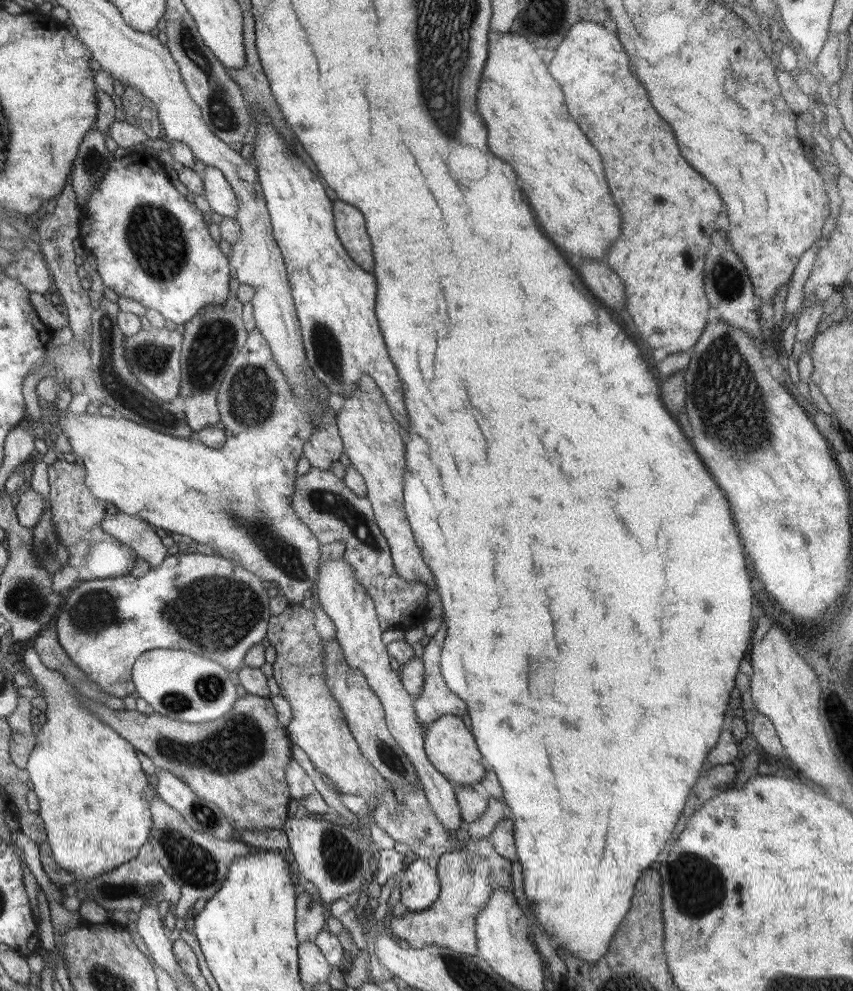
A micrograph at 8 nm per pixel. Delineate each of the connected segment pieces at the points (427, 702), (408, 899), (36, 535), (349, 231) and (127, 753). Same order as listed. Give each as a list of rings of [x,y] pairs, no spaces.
[[[442,621],[422,653],[424,681],[420,695],[413,698],[413,708],[423,727],[443,715],[461,717],[466,713],[466,704],[447,688],[440,673],[440,652],[445,635],[446,626]]]
[[[411,858],[406,864],[403,878],[398,882],[400,903],[409,912],[425,910],[440,891],[436,867],[417,858]]]
[[[45,504],[45,511],[39,518],[39,522],[30,530],[32,538],[29,550],[33,554],[35,564],[41,566],[51,576],[65,566],[69,560],[69,553],[65,547],[59,545],[54,530],[51,525],[51,508],[49,504]]]
[[[336,199],[332,202],[332,213],[335,234],[345,252],[361,270],[372,273],[374,269],[372,246],[365,234],[365,226],[359,210]]]
[[[28,648],[24,652],[22,661],[24,662],[24,665],[27,666],[27,675],[30,678],[30,683],[35,685],[40,691],[40,695],[43,696],[43,700],[45,700],[45,722],[34,736],[35,744],[33,750],[29,753],[25,770],[27,770],[27,774],[30,774],[31,782],[34,785],[33,792],[36,794],[39,803],[38,815],[40,816],[44,830],[46,831],[46,837],[47,840],[49,840],[48,844],[50,846],[50,851],[52,852],[53,860],[63,870],[73,872],[75,876],[74,884],[84,883],[89,879],[95,878],[102,872],[113,870],[116,866],[123,864],[125,860],[128,861],[136,858],[139,846],[141,846],[145,840],[148,840],[152,818],[150,813],[150,791],[147,784],[147,775],[143,773],[140,768],[134,747],[132,747],[126,740],[123,740],[123,738],[121,738],[112,728],[109,728],[104,722],[101,722],[97,716],[76,699],[76,693],[79,692],[77,692],[75,687],[68,684],[67,680],[64,679],[64,676],[60,672],[43,666],[39,655],[33,648]]]

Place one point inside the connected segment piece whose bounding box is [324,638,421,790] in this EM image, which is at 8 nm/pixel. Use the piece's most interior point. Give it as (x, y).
(363, 712)

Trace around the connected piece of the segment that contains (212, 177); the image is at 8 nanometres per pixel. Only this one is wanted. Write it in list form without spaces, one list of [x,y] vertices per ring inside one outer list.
[[[205,166],[202,183],[202,195],[210,209],[219,216],[233,219],[238,211],[237,199],[221,172],[213,166]]]

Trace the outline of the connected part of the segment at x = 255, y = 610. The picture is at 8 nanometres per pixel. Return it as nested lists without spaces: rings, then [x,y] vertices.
[[[197,552],[189,554],[176,554],[167,556],[161,565],[149,569],[143,576],[133,578],[131,575],[121,575],[118,577],[93,579],[80,581],[72,587],[72,591],[67,596],[62,610],[59,610],[56,619],[53,622],[54,630],[60,647],[70,658],[73,665],[78,666],[83,673],[87,675],[104,692],[122,699],[124,696],[134,696],[134,684],[131,680],[132,666],[137,657],[146,650],[151,649],[179,649],[189,651],[209,660],[218,662],[226,671],[235,670],[243,666],[245,653],[263,640],[266,636],[268,619],[270,612],[268,610],[269,596],[266,588],[263,588],[263,581],[257,578],[252,572],[245,570],[241,565],[221,558],[219,555],[206,556]]]

